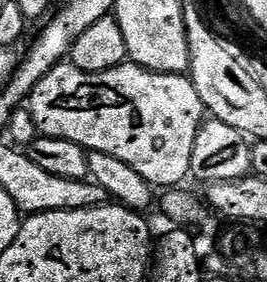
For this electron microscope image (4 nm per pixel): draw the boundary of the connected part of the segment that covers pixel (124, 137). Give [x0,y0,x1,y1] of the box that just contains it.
[29,64,205,188]

